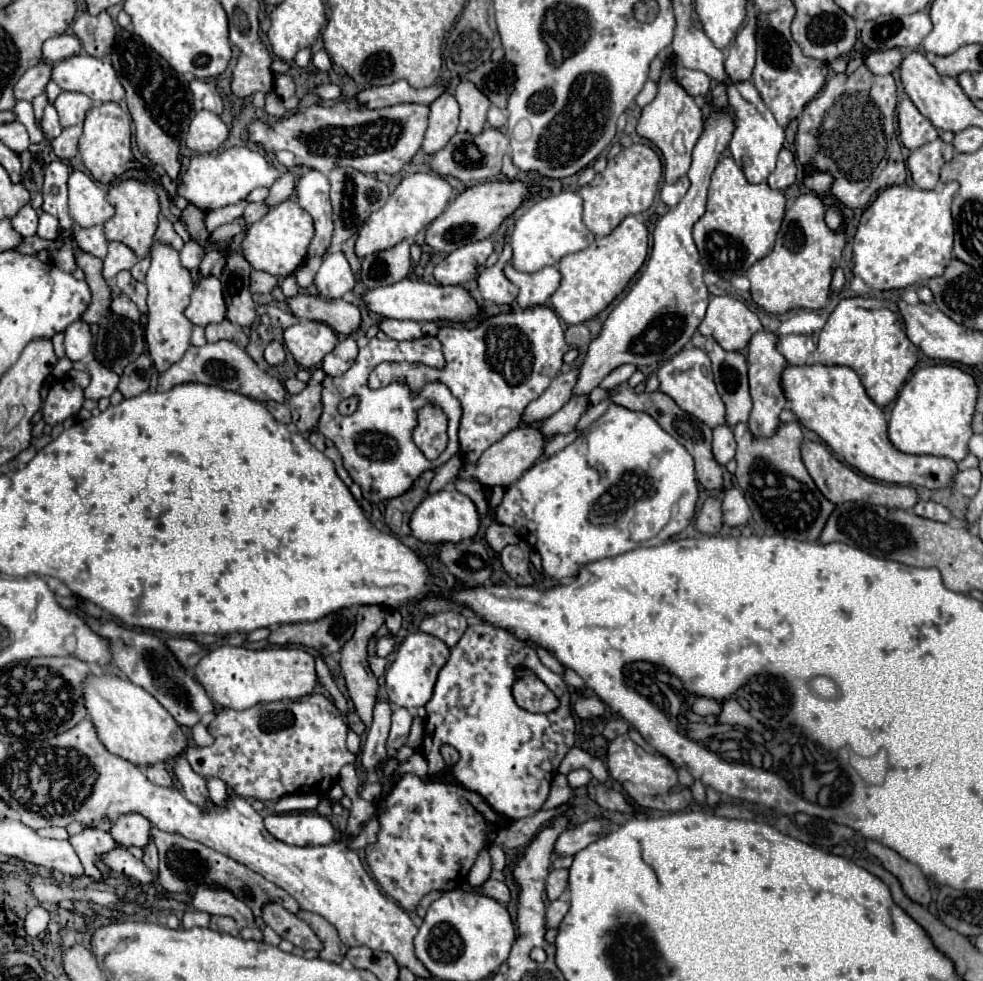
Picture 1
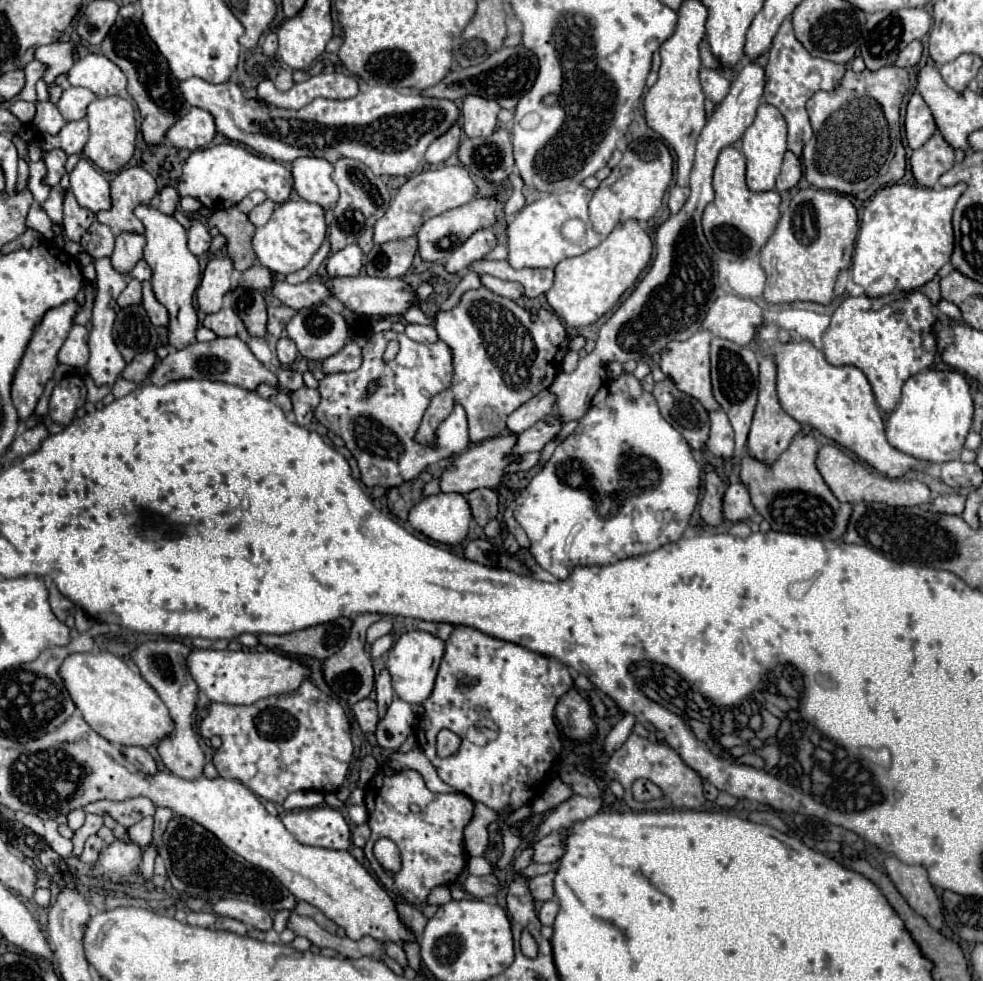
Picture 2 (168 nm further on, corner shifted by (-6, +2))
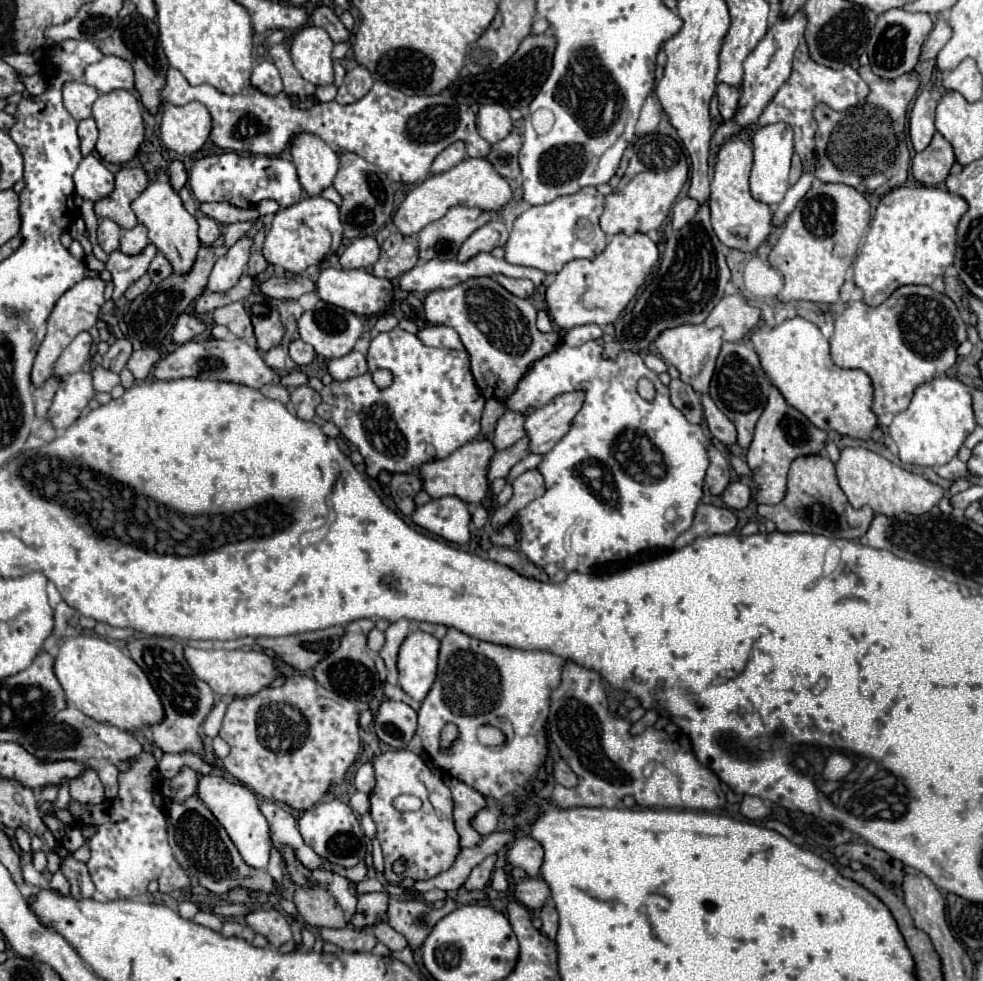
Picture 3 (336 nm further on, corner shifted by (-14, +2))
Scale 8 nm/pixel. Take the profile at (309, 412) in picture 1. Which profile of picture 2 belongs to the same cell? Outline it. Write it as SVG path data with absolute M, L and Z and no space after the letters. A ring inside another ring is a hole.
M302 386L300 390L290 394L292 398L292 406L294 406L294 414L296 414L296 422L300 426L308 426L312 422L314 416L314 408L320 402L320 392L314 388L306 388Z

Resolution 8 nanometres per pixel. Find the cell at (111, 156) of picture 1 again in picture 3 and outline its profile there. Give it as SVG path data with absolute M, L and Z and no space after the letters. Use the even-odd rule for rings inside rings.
M114 90L110 94L100 94L98 92L98 100L92 106L92 118L96 120L100 138L96 142L96 152L112 164L124 164L130 162L142 140L144 140L145 128L142 118L142 107L138 103L134 90Z

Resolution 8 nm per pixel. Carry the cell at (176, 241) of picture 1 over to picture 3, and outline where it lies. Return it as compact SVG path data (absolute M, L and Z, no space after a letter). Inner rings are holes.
M174 160L170 166L168 166L168 172L170 172L170 184L174 184L174 190L180 192L188 180L188 174L184 170L184 164L180 160Z

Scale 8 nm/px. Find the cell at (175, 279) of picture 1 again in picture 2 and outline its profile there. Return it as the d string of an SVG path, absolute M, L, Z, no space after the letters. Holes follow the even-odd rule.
M140 204L134 214L138 220L144 224L144 236L146 236L146 246L144 246L144 260L152 268L152 288L160 304L164 304L170 312L170 344L174 348L186 348L194 340L194 332L198 326L196 310L192 306L194 290L200 284L200 264L198 258L188 250L186 246L186 230L184 226L168 214L162 214L156 206L152 204Z

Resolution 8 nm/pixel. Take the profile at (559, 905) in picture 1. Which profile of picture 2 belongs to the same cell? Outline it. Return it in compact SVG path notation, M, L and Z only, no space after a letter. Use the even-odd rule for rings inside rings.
M556 900L544 902L540 912L538 912L538 918L542 922L541 934L548 940L551 939L553 934L553 927L551 926L554 918L556 918L556 914L558 914L558 902Z

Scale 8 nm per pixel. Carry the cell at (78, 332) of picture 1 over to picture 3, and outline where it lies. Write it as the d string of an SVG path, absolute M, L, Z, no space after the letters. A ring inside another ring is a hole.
M80 332L56 360L54 376L62 378L66 374L74 374L82 370L84 362L90 358L90 346L92 346L92 336L88 332Z

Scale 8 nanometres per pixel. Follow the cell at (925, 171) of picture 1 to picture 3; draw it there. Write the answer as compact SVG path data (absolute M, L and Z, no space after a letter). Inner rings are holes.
M936 132L932 142L912 158L912 174L924 186L938 186L950 174L954 162L956 158L950 142Z

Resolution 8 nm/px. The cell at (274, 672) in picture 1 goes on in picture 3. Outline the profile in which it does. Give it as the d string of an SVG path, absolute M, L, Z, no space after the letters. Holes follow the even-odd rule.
M186 646L184 648L184 656L188 660L188 664L192 666L194 674L204 680L218 696L250 696L250 694L258 694L260 690L268 688L276 678L280 678L280 670L274 664L274 658L270 658L264 652L256 652L256 650L196 650Z

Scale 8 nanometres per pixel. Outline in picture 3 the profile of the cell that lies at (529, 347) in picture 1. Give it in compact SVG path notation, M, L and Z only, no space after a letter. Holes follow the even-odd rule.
M470 278L454 288L430 292L424 298L424 318L432 324L454 328L468 350L472 376L486 400L482 412L482 434L494 432L498 416L508 410L506 396L518 388L518 380L526 376L530 364L554 352L562 342L562 334L558 330L542 334L536 328L536 308L528 300L506 292L506 288L502 288L494 278Z

